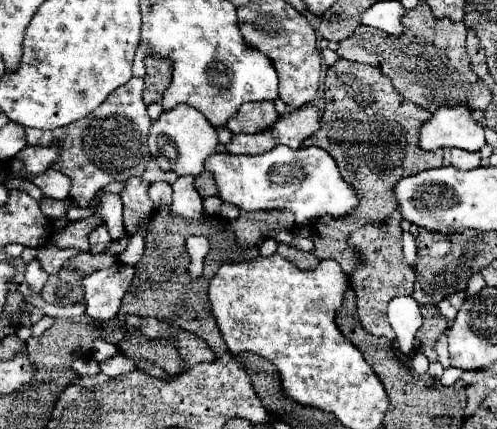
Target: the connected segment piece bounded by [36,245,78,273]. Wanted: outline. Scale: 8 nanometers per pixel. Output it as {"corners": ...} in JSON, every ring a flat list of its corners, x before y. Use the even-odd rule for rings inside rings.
{"corners":[[44,245,44,247,38,249,36,259,40,261,40,265,44,267,46,273,58,273,62,269,62,265,66,263,66,259,70,259,76,253,78,251,74,251,74,249,62,251,62,249,54,249,52,245]]}

